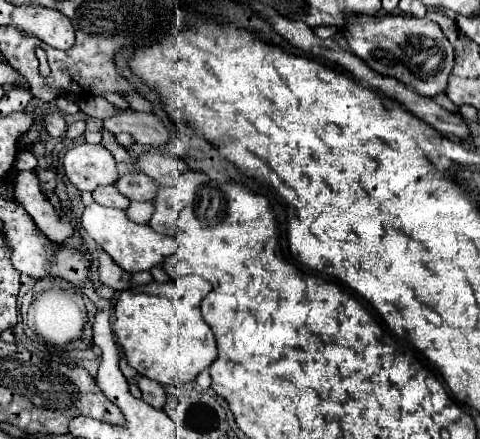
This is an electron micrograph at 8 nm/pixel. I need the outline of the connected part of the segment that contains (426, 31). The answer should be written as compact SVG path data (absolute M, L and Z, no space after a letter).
M352 16L342 28L342 34L348 38L350 50L378 74L392 76L404 86L430 98L446 90L456 54L436 22L414 16Z

